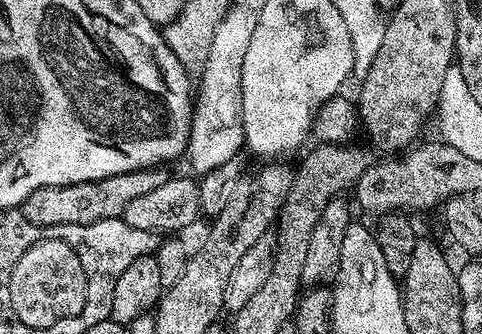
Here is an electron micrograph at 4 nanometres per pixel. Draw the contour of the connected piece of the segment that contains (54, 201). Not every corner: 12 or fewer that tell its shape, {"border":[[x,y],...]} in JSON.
{"border":[[153,172],[44,186],[19,212],[32,226],[120,219],[159,185]]}

